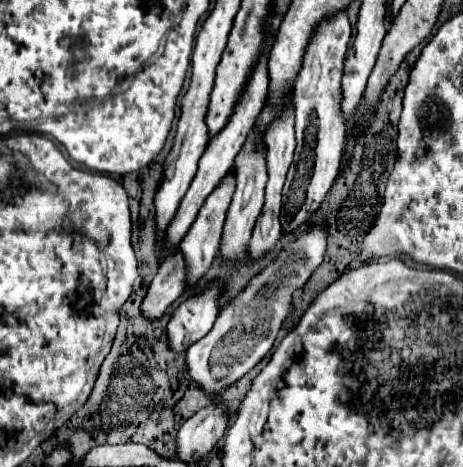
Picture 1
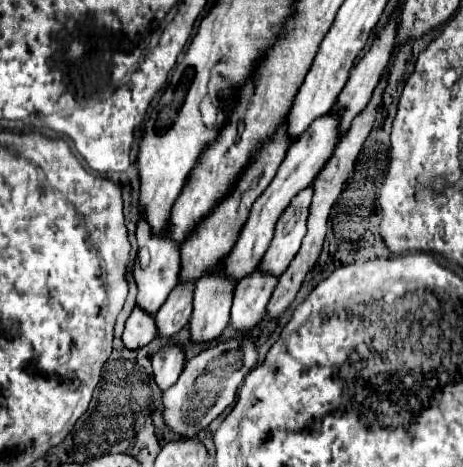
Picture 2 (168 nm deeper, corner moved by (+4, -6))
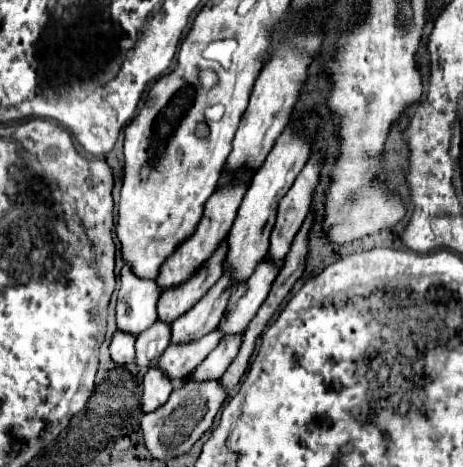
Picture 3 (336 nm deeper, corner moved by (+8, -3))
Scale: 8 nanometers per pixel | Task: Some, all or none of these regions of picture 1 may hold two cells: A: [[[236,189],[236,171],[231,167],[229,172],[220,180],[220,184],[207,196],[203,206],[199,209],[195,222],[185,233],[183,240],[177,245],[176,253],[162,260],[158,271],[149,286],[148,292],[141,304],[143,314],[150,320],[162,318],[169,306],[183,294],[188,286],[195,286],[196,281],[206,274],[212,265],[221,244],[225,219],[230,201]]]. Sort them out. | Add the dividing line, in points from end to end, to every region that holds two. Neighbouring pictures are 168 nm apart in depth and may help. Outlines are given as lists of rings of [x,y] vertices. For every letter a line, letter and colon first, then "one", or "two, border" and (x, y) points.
A: two, border (177, 248), (182, 253), (187, 264), (186, 282), (189, 285)

